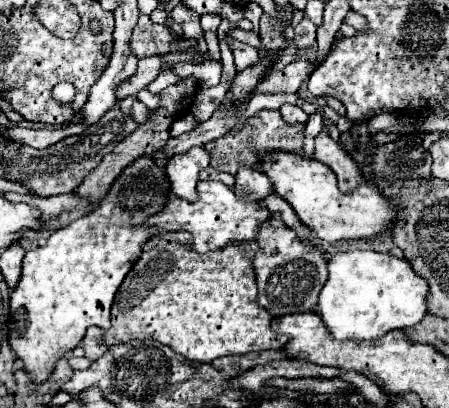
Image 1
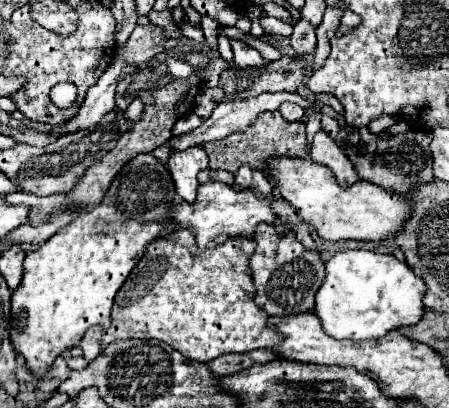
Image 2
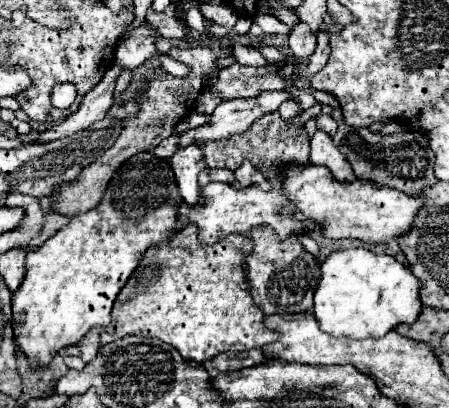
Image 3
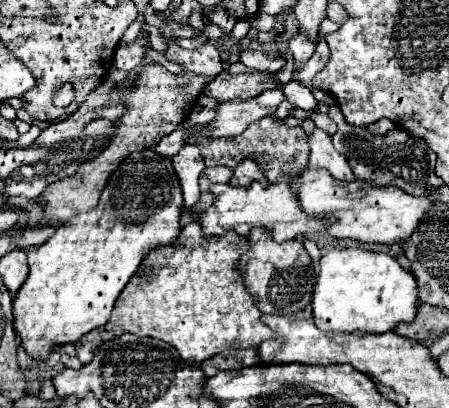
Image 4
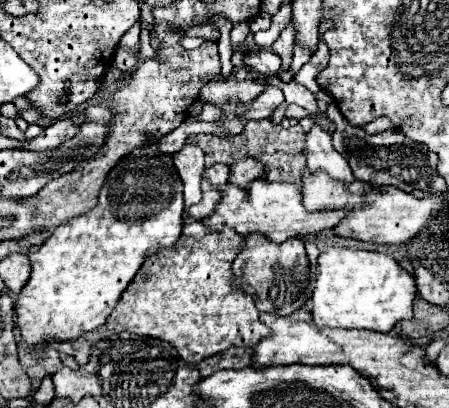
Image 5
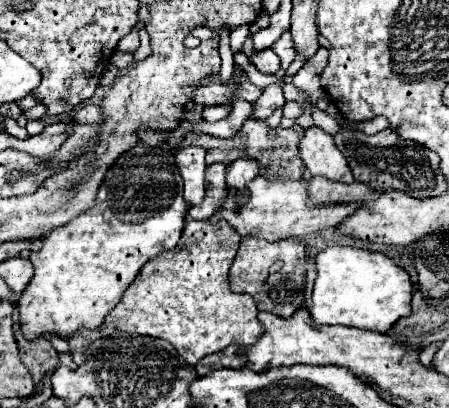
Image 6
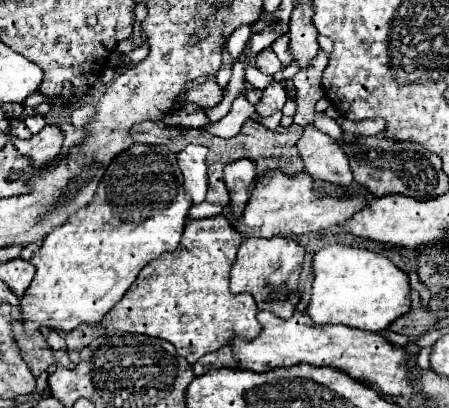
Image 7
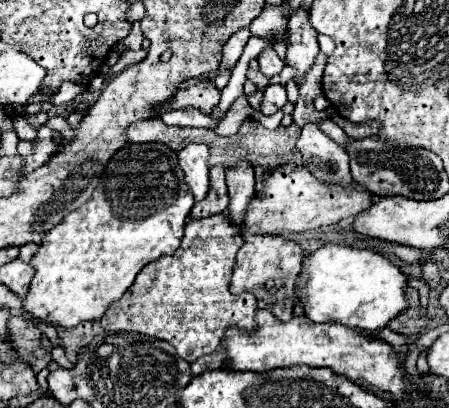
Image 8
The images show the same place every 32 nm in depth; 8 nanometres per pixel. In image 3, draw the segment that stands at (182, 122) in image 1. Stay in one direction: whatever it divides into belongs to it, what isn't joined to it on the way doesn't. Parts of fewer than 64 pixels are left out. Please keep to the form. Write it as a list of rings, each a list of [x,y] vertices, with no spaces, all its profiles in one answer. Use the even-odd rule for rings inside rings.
[[[192,112],[192,114],[188,114],[188,116],[186,116],[182,122],[178,122],[178,126],[176,126],[176,132],[186,132],[186,130],[190,130],[190,128],[204,126],[208,120],[210,120],[210,114]]]

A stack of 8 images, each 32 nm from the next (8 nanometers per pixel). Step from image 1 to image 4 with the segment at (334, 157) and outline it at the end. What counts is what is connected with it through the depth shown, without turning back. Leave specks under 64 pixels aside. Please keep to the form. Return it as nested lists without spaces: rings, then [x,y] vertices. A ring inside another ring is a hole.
[[[314,128],[314,132],[308,136],[308,144],[310,144],[308,168],[324,168],[336,180],[342,182],[352,182],[356,178],[348,166],[348,160],[344,160],[344,156],[340,156],[334,150],[330,134],[326,134],[320,128]]]

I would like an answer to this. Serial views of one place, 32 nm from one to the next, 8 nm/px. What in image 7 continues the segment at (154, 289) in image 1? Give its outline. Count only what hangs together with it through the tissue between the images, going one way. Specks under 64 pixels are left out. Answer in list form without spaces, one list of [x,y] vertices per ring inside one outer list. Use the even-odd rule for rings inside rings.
[[[216,216],[216,218],[204,218],[204,220],[190,220],[184,228],[184,236],[180,240],[180,246],[174,252],[162,254],[160,258],[148,262],[134,284],[126,290],[122,300],[114,304],[114,308],[102,318],[100,324],[90,326],[90,324],[80,324],[72,332],[60,332],[60,336],[66,340],[66,352],[74,364],[80,362],[80,350],[88,346],[94,338],[104,336],[104,334],[114,334],[114,332],[136,332],[136,334],[146,334],[154,338],[168,340],[170,344],[176,346],[178,354],[194,364],[198,358],[204,354],[216,352],[220,346],[224,346],[234,334],[240,338],[252,340],[260,332],[260,324],[256,322],[256,302],[252,294],[232,294],[228,290],[228,280],[230,280],[230,268],[236,258],[236,250],[242,244],[240,232],[230,224],[226,216]]]

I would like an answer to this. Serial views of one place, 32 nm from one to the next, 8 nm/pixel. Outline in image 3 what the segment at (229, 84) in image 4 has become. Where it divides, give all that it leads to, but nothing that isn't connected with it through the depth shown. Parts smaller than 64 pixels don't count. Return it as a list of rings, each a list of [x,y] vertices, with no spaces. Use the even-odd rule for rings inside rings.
[[[232,64],[220,70],[220,76],[212,86],[208,86],[208,90],[212,94],[218,94],[222,100],[234,100],[234,98],[254,98],[264,90],[284,90],[292,82],[294,78],[282,80],[278,72],[272,68],[256,70]]]

